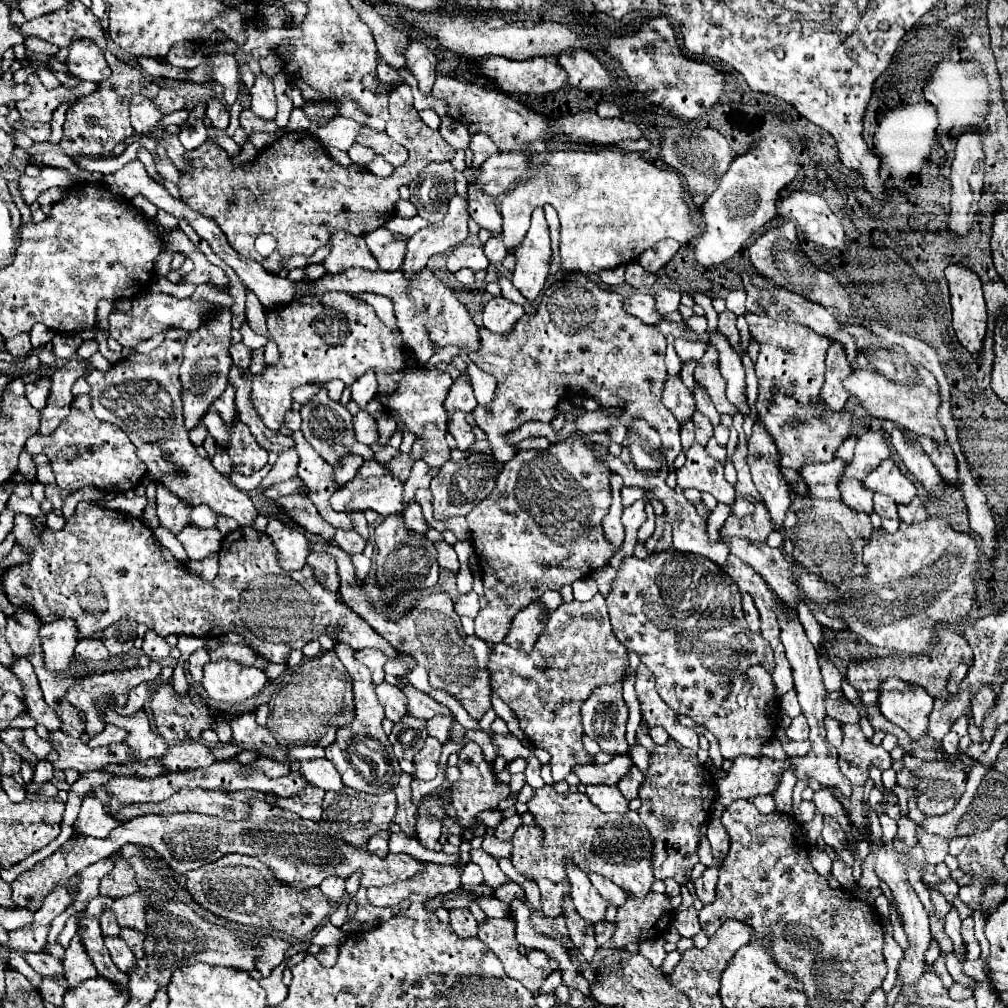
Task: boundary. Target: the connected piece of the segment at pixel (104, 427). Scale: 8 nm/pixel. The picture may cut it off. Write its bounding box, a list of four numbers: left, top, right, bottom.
[26,395,144,493]

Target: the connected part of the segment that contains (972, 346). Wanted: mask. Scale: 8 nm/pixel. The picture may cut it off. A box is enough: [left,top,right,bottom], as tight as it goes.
[946,265,988,357]

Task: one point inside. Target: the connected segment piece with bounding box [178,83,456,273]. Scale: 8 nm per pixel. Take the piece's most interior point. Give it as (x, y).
(293, 191)

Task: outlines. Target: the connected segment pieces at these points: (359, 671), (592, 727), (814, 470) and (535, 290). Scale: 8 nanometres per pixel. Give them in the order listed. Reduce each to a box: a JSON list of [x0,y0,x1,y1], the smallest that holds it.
[[324,643,402,795],[582,683,628,755],[800,459,844,501],[512,209,552,301]]

